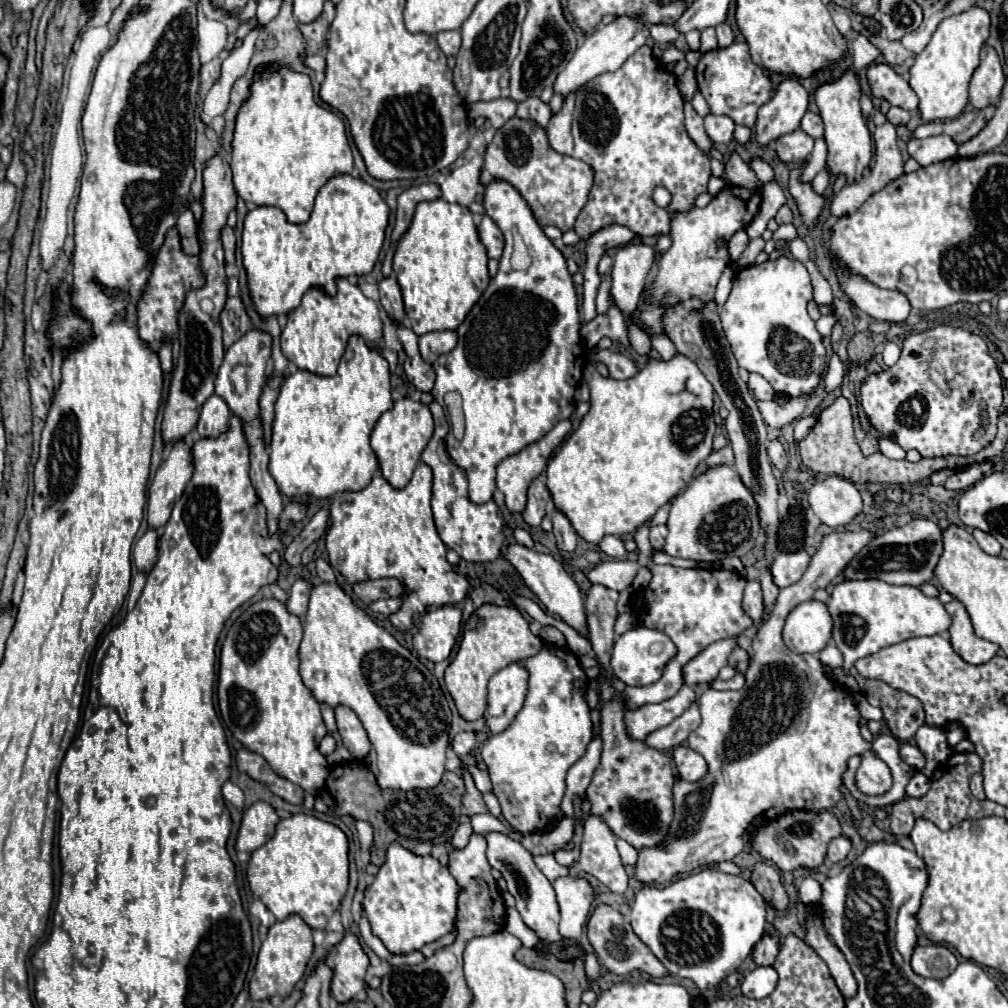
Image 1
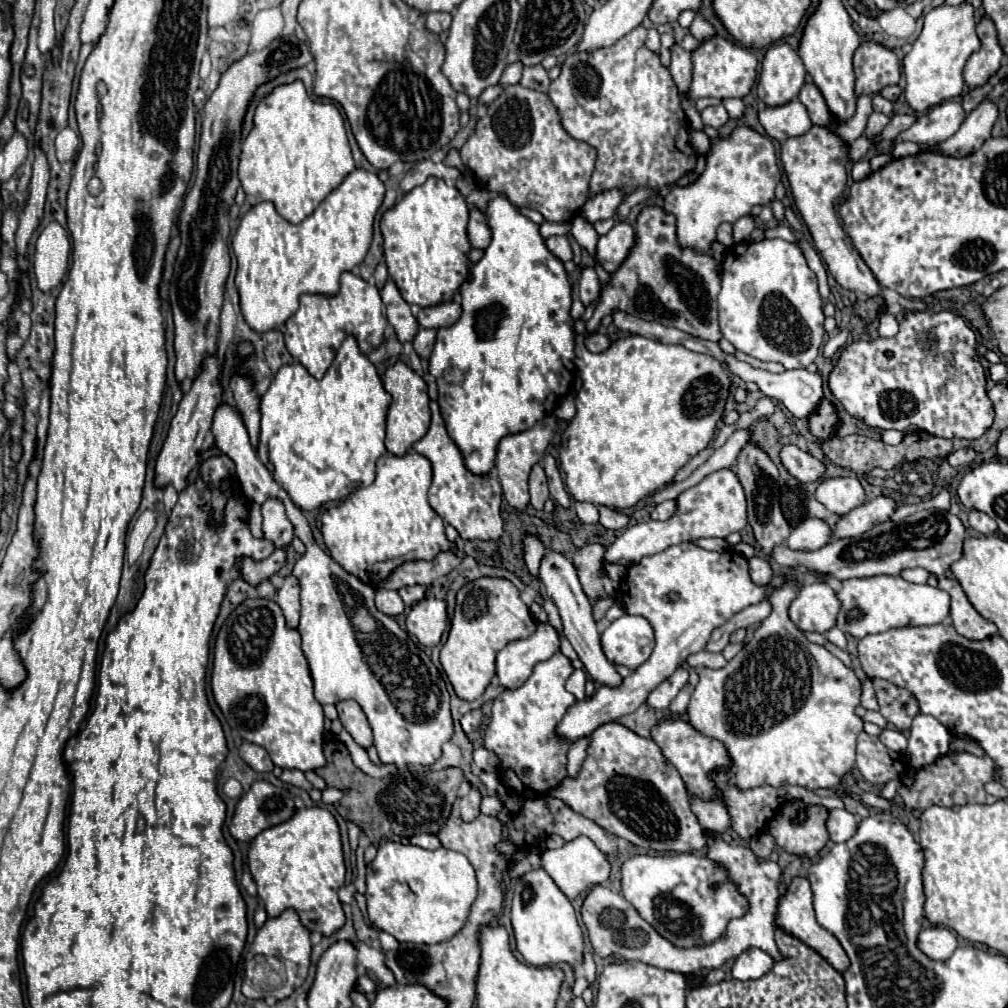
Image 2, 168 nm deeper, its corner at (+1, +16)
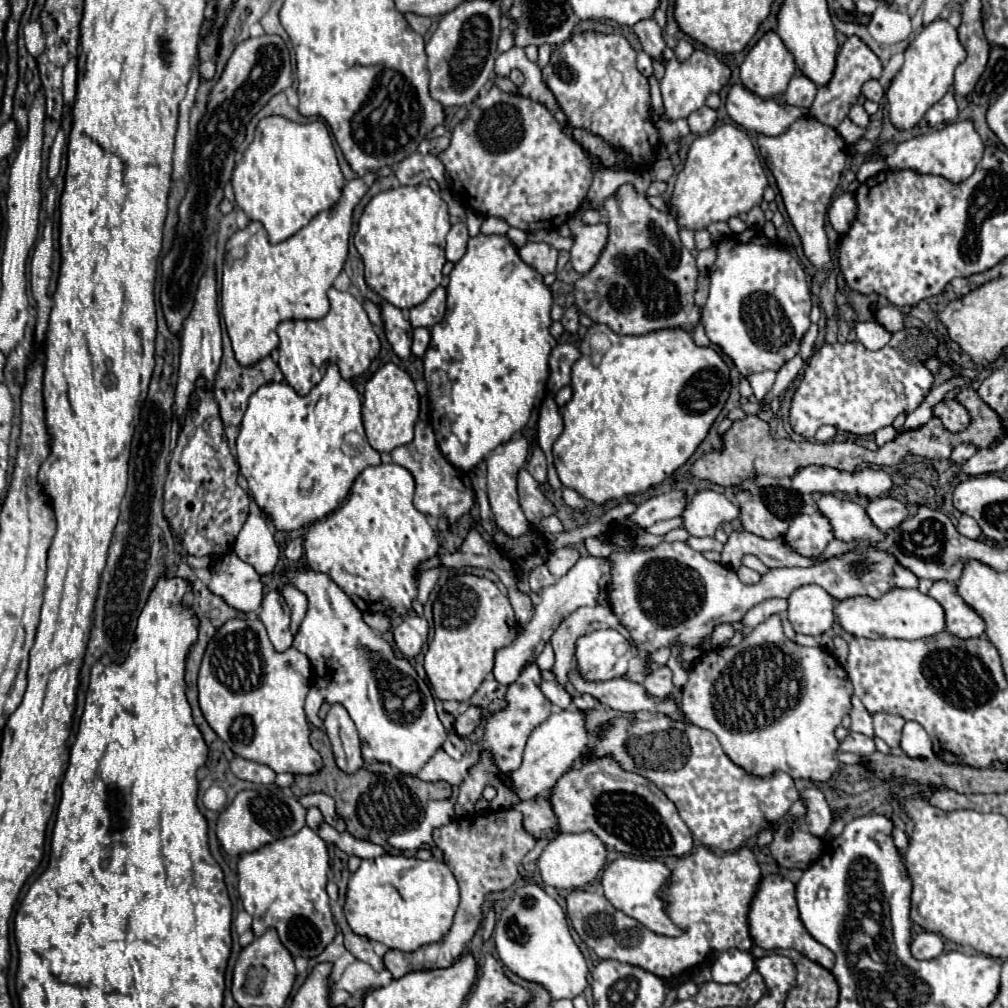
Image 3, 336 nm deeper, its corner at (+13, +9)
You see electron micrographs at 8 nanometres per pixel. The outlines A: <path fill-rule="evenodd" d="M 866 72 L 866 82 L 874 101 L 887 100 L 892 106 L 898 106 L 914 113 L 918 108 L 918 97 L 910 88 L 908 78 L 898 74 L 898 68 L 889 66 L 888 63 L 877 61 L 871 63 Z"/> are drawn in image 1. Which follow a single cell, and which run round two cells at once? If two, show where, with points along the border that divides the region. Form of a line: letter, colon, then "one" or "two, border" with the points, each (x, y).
A: one

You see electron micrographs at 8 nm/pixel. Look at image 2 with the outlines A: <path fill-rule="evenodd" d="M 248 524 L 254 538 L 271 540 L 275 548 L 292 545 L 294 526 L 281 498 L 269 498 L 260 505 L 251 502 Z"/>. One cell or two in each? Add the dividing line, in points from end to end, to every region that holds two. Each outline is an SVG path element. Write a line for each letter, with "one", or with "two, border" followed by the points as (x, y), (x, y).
A: two, border (260, 505), (261, 529), (264, 538)

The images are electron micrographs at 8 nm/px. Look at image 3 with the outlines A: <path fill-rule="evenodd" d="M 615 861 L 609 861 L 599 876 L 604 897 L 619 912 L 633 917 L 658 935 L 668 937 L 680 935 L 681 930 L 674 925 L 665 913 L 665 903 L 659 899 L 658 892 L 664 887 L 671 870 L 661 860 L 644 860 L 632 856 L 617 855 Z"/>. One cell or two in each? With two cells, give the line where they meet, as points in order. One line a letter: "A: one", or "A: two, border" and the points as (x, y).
A: one

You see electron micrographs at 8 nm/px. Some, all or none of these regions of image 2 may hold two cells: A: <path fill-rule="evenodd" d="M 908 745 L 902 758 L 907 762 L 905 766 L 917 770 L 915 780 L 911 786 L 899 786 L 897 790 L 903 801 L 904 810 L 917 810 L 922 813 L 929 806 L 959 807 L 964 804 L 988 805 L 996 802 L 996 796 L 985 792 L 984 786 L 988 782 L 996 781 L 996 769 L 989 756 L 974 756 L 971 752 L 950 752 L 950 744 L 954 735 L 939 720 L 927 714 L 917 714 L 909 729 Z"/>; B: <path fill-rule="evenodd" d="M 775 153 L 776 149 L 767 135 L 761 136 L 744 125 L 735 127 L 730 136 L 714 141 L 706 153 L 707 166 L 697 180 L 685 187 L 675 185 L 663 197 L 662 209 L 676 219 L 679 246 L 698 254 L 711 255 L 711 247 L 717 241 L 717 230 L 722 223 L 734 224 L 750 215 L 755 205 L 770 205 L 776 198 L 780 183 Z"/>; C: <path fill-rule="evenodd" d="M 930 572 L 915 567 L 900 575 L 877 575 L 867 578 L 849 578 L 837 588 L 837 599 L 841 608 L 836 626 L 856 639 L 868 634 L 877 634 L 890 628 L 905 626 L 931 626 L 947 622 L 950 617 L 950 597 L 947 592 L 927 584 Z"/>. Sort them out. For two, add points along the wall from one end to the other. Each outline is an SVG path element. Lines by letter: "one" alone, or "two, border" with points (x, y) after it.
A: two, border (950, 752), (939, 755), (931, 763), (917, 770)
B: one
C: two, border (900, 575), (908, 581), (926, 584)

